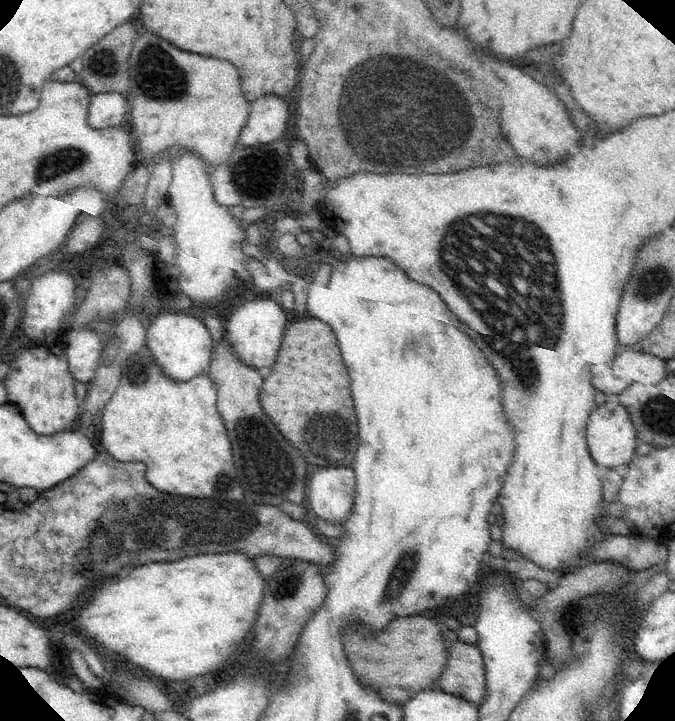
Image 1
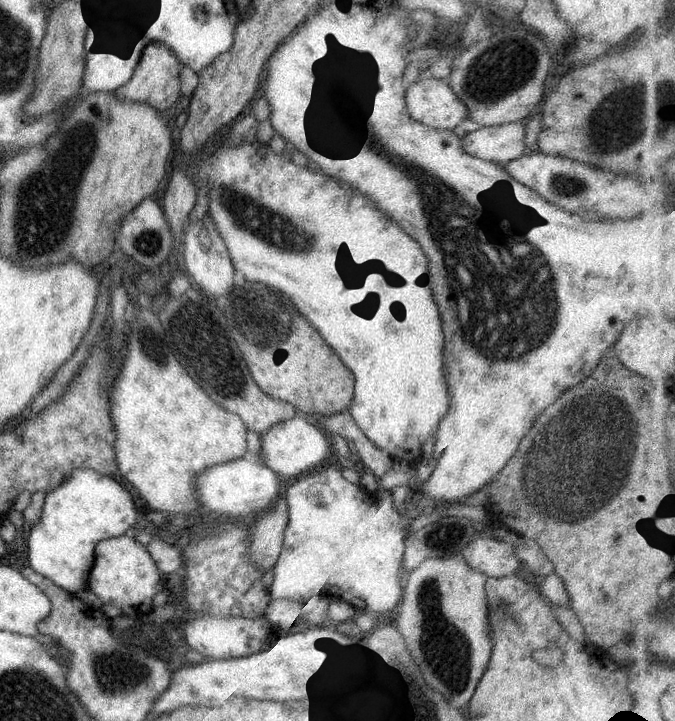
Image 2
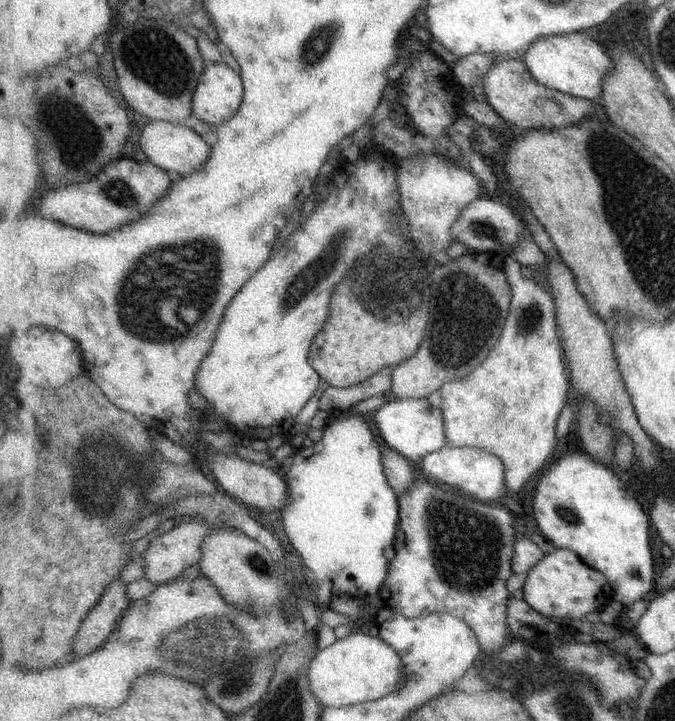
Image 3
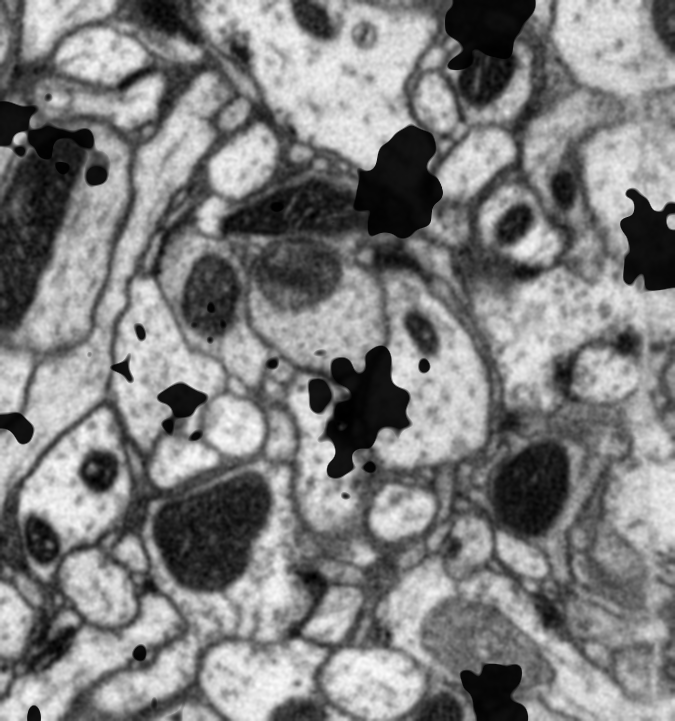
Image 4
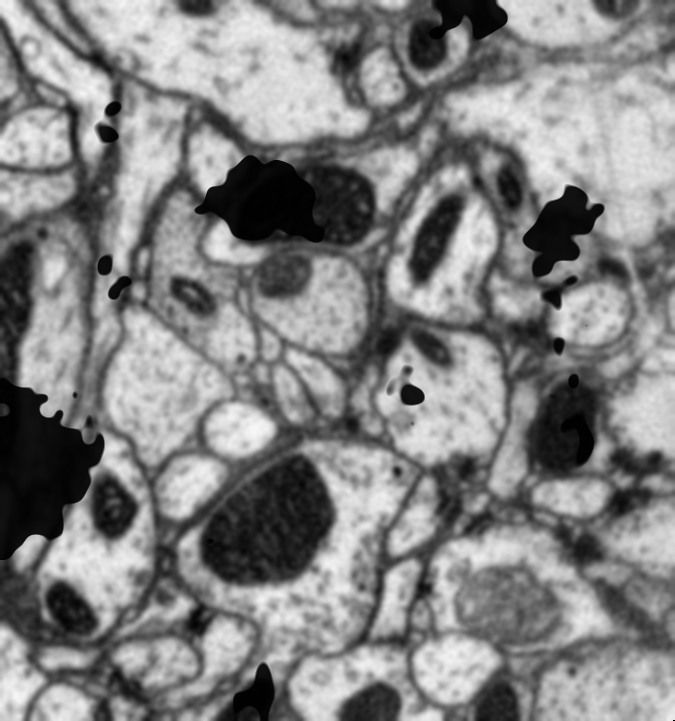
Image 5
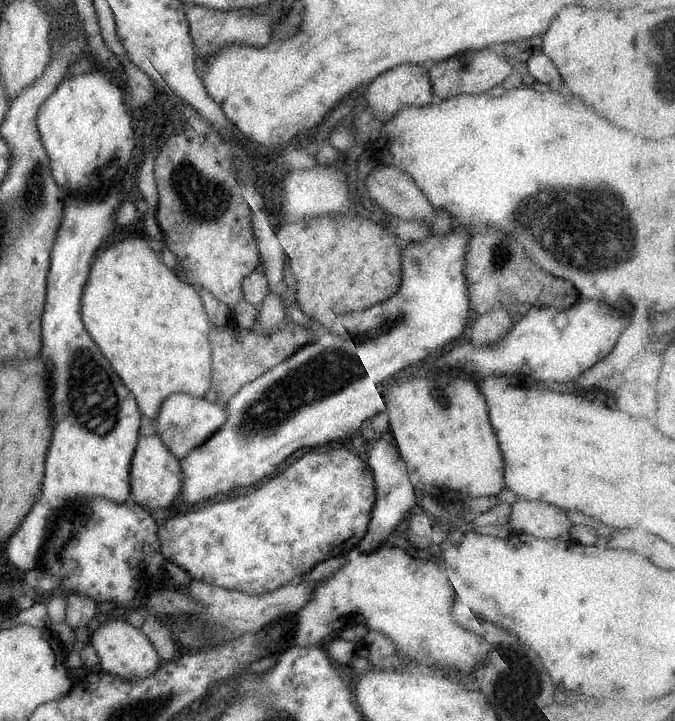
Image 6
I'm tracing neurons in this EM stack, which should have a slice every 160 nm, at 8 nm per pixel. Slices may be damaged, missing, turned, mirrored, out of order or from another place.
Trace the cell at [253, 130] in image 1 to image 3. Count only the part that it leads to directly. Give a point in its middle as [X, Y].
[168, 555]

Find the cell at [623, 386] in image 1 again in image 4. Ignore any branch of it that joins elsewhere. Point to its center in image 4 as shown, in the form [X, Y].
[479, 160]

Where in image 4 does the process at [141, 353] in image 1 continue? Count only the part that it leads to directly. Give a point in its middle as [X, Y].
[158, 383]

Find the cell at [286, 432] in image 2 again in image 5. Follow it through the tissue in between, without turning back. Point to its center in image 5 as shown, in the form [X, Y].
[237, 430]

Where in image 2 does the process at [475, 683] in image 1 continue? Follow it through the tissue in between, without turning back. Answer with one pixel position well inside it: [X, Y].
[156, 79]

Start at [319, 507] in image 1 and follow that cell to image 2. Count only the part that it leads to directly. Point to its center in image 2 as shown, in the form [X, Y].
[206, 260]

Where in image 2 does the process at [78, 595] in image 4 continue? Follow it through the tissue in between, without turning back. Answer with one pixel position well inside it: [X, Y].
[124, 579]

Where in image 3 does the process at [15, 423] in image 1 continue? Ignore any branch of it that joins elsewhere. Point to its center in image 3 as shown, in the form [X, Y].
[583, 508]

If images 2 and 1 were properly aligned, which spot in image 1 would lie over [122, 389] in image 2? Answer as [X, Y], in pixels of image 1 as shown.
[175, 506]

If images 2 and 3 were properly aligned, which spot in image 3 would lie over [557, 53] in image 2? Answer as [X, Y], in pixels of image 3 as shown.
[103, 46]

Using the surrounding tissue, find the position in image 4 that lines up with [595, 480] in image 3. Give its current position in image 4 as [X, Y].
[69, 456]

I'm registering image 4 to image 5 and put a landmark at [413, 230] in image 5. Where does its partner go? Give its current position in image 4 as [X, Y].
[453, 263]

